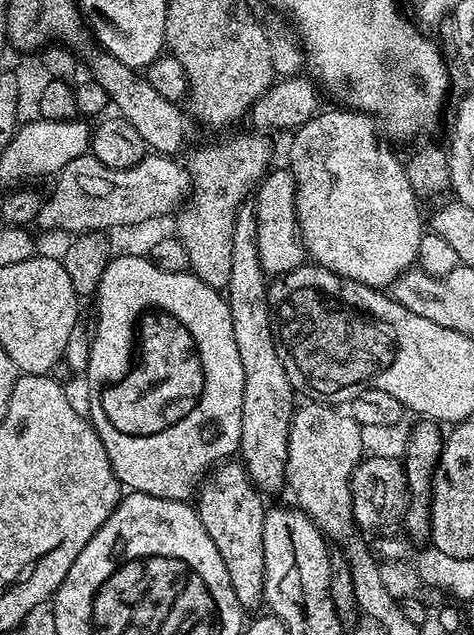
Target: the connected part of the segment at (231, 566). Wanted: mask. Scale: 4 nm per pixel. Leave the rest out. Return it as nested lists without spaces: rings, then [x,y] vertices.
[[[222,462],[209,473],[208,479],[196,493],[196,511],[208,538],[216,542],[220,558],[228,570],[228,582],[243,609],[250,610],[263,603],[264,582],[264,526],[267,509],[262,508],[263,493],[255,488],[241,462]]]

